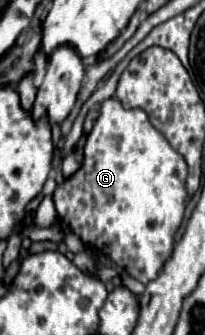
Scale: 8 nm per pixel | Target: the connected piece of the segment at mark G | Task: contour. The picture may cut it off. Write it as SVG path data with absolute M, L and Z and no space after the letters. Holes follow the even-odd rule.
M111 97L101 103L99 111L101 115L87 135L81 165L71 177L65 177L57 185L53 193L53 203L65 233L77 235L89 251L97 255L107 255L129 277L147 285L149 281L157 279L163 265L169 261L175 247L175 233L183 223L189 195L185 185L187 163L169 145L161 131L151 125L143 109L125 109L117 97ZM115 135L121 139L119 145L113 141Z

